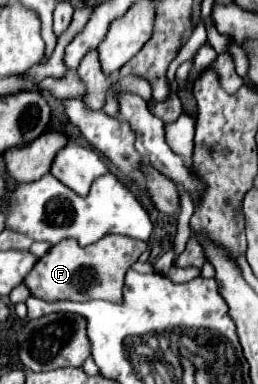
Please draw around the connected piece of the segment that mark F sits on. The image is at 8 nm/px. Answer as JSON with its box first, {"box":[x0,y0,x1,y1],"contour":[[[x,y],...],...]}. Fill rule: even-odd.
{"box":[23,237,147,303],"contour":[[[103,237],[97,243],[81,247],[75,239],[61,241],[53,245],[27,273],[23,283],[27,285],[33,297],[45,301],[91,301],[105,299],[113,303],[123,301],[123,277],[127,269],[139,259],[139,255],[147,249],[145,241],[131,237]]]}

